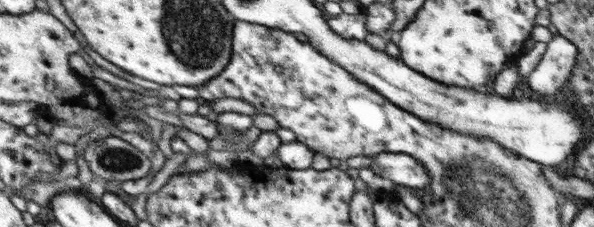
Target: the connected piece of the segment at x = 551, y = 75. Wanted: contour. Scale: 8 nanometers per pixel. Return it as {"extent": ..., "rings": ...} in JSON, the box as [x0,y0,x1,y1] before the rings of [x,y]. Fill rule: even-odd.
{"extent":[527,34,578,100],"rings":[[[555,34],[547,45],[542,61],[528,76],[527,83],[534,96],[551,100],[558,94],[558,90],[564,88],[566,80],[571,78],[576,67],[578,49],[569,38]]]}

